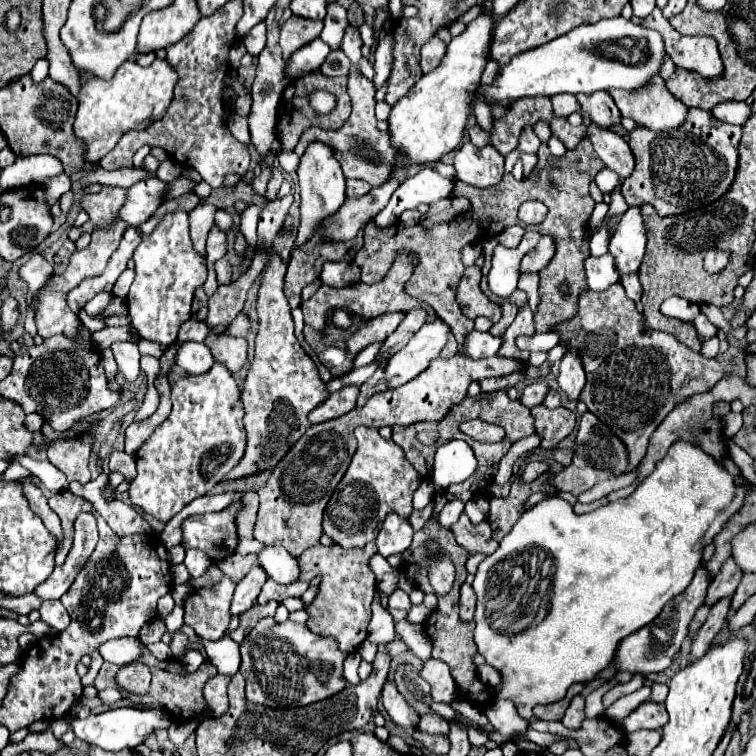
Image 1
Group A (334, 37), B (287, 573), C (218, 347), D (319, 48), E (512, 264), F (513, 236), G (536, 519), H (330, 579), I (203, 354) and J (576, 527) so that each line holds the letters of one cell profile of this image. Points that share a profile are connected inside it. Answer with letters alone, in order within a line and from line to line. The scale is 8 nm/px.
A
B
C
D
E
F
G J
H
I

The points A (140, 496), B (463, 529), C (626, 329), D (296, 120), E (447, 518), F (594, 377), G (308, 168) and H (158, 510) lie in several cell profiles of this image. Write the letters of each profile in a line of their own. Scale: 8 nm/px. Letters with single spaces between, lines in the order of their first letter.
A H
B
C F
D
E
G

